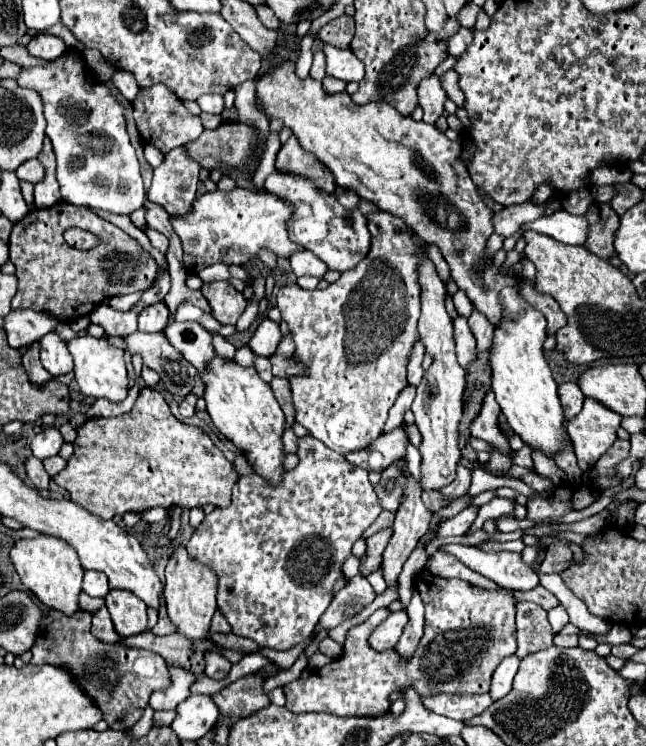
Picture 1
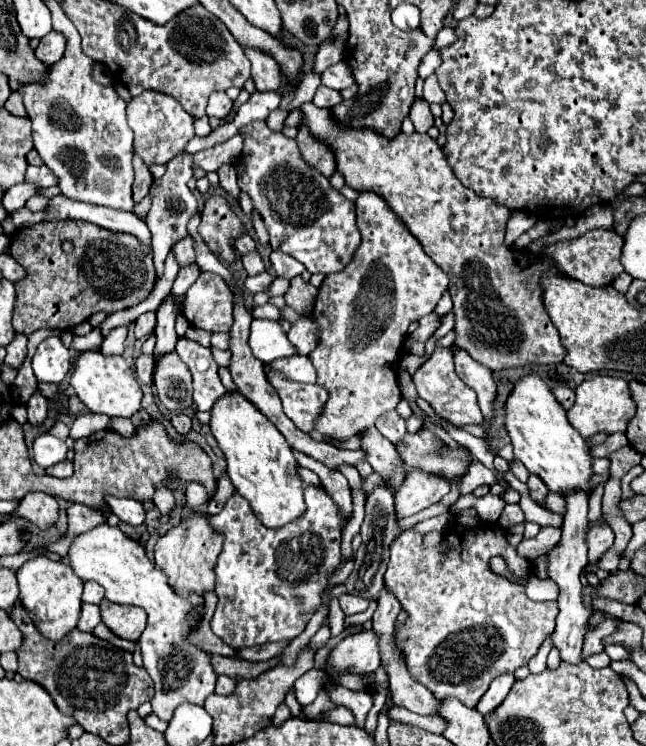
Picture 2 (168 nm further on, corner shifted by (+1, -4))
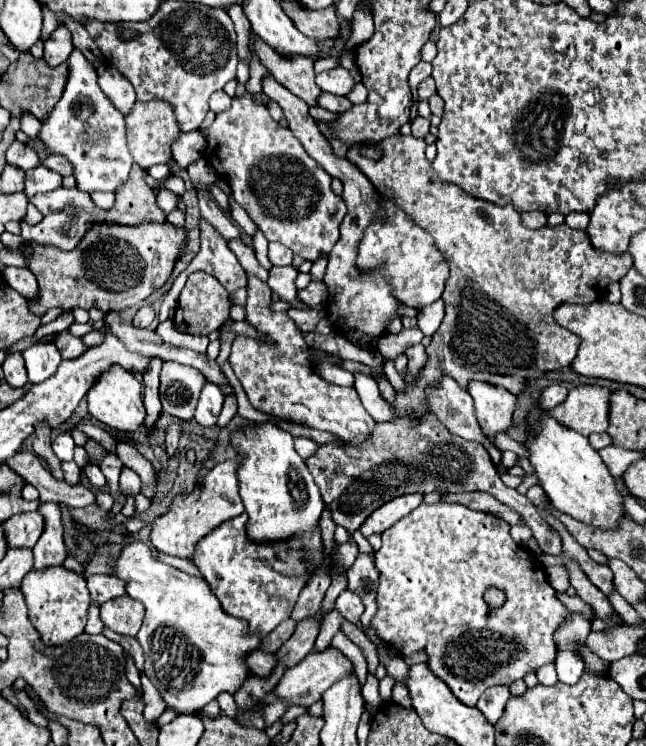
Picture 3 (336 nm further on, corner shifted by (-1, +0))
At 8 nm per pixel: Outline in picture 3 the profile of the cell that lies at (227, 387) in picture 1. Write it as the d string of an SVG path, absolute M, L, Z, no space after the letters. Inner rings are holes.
M261 423L231 433L235 451L243 457L239 467L239 493L247 513L247 537L255 543L289 541L297 533L319 525L323 499L305 461L293 449L293 437L273 423Z

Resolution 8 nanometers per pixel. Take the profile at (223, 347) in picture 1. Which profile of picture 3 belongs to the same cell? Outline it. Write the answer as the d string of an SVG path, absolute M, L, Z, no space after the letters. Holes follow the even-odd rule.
M229 395L229 397L225 397L225 405L223 405L223 409L221 409L217 427L221 427L221 429L227 427L227 423L235 417L235 413L237 413L237 399L235 399L233 395Z

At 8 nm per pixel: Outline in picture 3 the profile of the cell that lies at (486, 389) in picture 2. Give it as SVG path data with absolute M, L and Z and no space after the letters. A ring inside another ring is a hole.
M471 381L469 393L473 397L475 415L483 433L495 435L511 425L517 399L507 389Z

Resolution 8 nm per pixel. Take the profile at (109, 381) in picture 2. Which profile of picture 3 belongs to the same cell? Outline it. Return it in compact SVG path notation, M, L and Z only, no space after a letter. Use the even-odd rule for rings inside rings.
M117 365L115 369L109 369L107 373L103 373L103 377L99 377L99 381L87 393L87 401L89 401L89 413L97 421L101 421L105 427L119 431L123 435L135 433L141 427L141 423L145 421L141 383L125 369L119 369Z

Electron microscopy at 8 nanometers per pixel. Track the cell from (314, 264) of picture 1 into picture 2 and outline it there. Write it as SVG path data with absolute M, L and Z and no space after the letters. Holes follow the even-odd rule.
M273 251L269 261L271 261L271 267L275 269L277 277L283 277L283 279L293 279L305 271L305 265L301 265L297 259L293 259L291 255L285 255L281 251Z

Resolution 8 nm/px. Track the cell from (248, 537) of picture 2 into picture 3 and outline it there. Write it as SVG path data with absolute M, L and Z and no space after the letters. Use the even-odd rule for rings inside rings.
M243 513L207 533L195 545L193 563L201 571L209 589L219 599L223 611L245 619L251 627L251 633L265 637L281 621L289 619L301 589L307 585L311 573L319 567L319 561L323 561L321 531L315 529L313 533L297 535L287 543L251 543L245 537L245 523L247 515ZM271 581L277 587L273 595L265 591L265 585Z

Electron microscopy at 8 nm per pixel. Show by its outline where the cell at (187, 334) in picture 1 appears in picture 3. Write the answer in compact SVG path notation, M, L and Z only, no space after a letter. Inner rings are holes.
M207 383L203 387L203 393L201 393L201 399L197 403L197 411L195 411L195 421L203 427L213 427L217 423L217 417L221 413L221 407L223 407L223 393L219 391L217 385L213 383Z

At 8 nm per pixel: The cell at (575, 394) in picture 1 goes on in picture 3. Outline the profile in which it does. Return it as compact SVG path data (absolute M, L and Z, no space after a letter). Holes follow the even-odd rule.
M549 385L549 387L543 391L539 403L543 405L543 409L549 411L549 409L557 407L559 403L563 403L565 397L567 397L567 387L563 387L563 385Z

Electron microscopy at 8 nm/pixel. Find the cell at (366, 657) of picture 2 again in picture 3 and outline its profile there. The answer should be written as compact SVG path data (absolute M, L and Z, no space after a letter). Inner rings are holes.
M335 647L325 649L323 653L309 653L299 665L295 665L283 673L283 677L275 685L273 693L277 695L279 701L285 701L287 705L311 707L313 703L317 703L321 699L321 693L327 687L331 687L339 677L347 677L347 671L353 673L353 663L343 653L339 653Z

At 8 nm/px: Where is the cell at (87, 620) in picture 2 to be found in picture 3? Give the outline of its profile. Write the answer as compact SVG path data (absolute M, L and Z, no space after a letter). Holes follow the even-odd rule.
M95 603L89 607L89 621L87 621L85 631L87 631L87 633L93 633L93 635L97 635L97 633L103 631L103 621L101 621L101 617L99 617L99 607L97 607Z

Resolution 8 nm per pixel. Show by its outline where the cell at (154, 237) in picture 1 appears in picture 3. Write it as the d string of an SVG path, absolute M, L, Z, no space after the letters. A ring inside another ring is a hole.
M55 189L49 193L39 193L35 197L29 197L29 203L33 203L43 215L55 211L55 209L63 209L63 205L75 205L79 209L91 209L91 213L95 213L99 217L99 221L103 221L103 217L107 215L105 209L99 209L93 205L91 197L79 189Z

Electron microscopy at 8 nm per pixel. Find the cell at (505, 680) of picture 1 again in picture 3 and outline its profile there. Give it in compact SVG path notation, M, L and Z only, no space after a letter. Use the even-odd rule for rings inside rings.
M495 687L495 689L487 689L487 693L483 693L483 697L477 703L477 709L485 715L485 719L495 725L499 721L499 717L505 711L505 703L509 699L509 689L507 687Z

